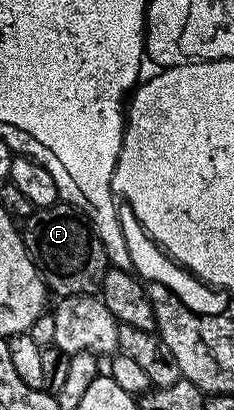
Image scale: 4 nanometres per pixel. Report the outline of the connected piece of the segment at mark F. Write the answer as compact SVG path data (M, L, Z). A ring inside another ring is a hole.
M56 204L36 209L22 223L21 233L27 246L29 256L39 269L40 276L47 283L48 291L59 298L81 296L82 294L98 295L101 284L105 280L105 272L109 269L107 253L103 241L95 235L95 227L87 221L80 211L70 204Z

